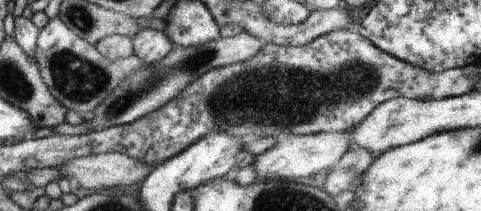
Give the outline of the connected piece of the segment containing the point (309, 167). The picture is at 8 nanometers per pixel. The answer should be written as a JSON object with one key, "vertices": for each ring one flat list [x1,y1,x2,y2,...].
{"vertices":[[350,129,344,132,320,132,320,134,311,135,288,135,283,138,272,148,268,148,266,152,258,154,256,160,250,163,256,170,256,176,262,178,308,178,314,176,322,170,330,170,330,168,337,167,339,160,350,150,348,144,348,136,350,136]]}

